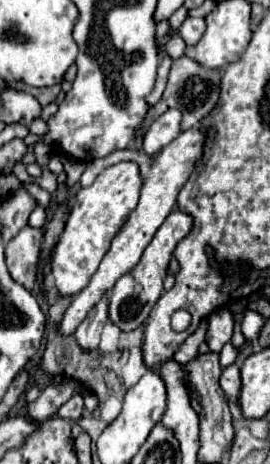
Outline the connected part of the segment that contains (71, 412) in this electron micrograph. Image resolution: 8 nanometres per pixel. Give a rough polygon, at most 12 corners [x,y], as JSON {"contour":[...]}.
{"contour":[[69,398],[57,412],[65,420],[83,416],[83,398]]}

